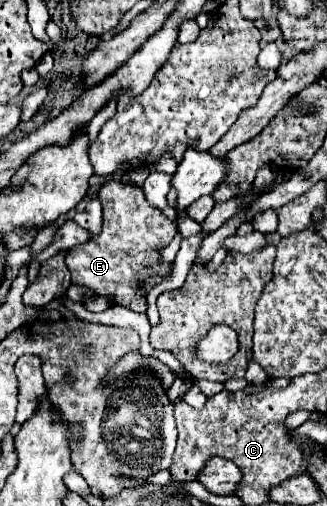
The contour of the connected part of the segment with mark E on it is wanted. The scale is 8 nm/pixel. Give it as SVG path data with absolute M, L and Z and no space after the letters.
M107 181L101 187L99 197L103 203L101 233L67 253L67 267L71 271L73 283L85 285L99 295L113 295L115 303L145 313L147 303L145 297L137 293L141 281L135 279L135 273L139 267L149 265L153 267L153 275L167 275L171 265L163 263L159 257L161 241L147 241L147 209L141 209L141 187L125 185L121 181Z

